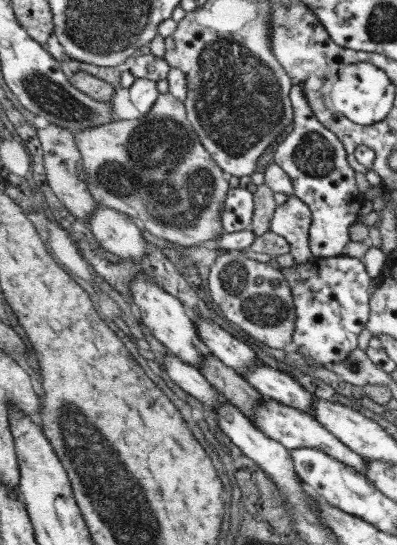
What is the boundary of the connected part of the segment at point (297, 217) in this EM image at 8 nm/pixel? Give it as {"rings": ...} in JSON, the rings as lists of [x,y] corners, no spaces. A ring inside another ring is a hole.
{"rings":[[[287,196],[282,205],[277,205],[271,219],[270,231],[282,236],[290,246],[295,263],[313,259],[309,248],[310,208],[298,197]]]}

